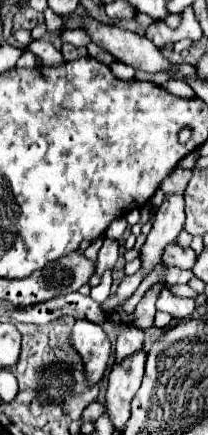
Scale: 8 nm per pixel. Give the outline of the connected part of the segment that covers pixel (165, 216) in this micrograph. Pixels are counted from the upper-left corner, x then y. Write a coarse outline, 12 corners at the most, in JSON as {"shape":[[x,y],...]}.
{"shape":[[166,194],[140,250],[148,274],[184,226],[184,194]]}

